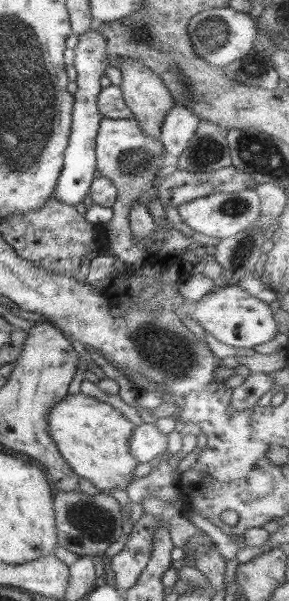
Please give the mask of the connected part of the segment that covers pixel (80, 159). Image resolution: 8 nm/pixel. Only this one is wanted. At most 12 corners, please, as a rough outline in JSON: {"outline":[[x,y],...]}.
{"outline":[[78,34],[72,121],[52,196],[75,206],[95,176],[105,39]]}

